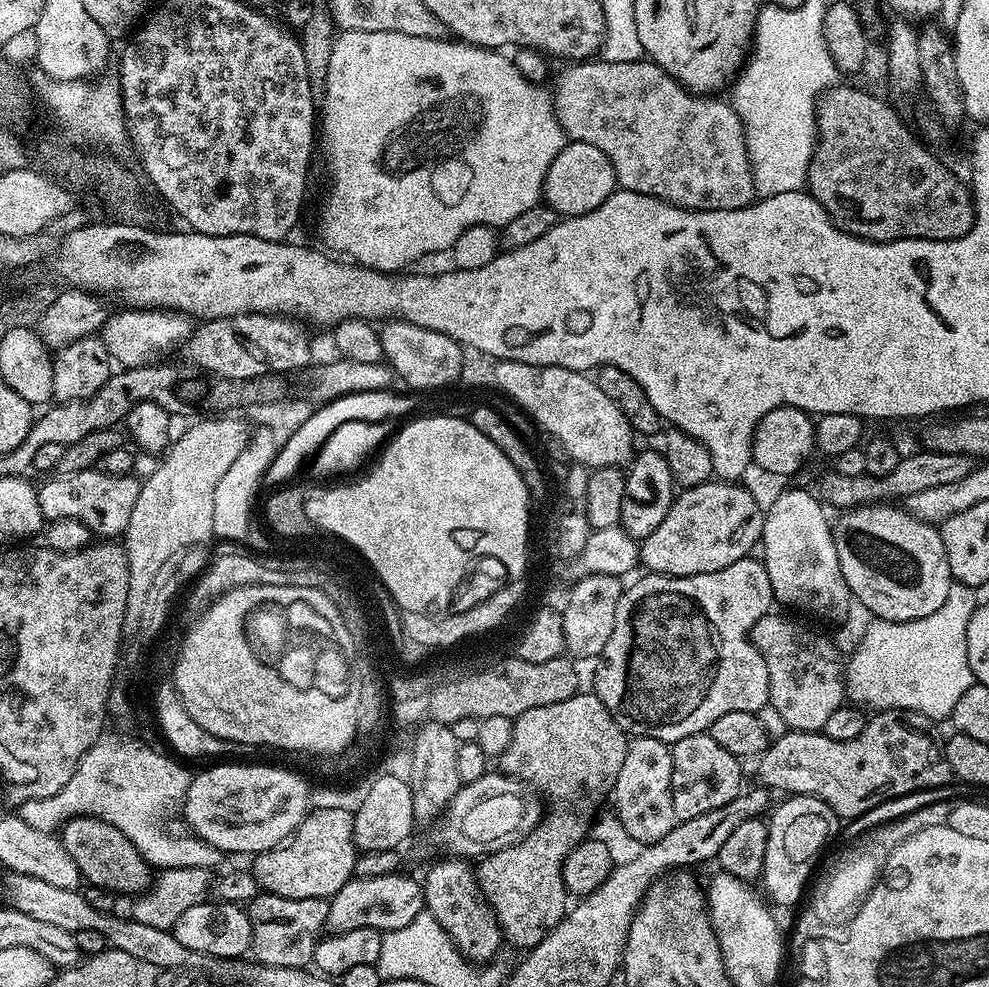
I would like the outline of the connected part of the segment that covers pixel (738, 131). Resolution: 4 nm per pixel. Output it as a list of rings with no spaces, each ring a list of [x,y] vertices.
[[[603,58],[572,62],[557,74],[554,87],[556,121],[562,126],[565,137],[569,141],[598,146],[598,150],[610,158],[620,188],[650,194],[695,212],[738,210],[753,203],[756,196],[740,115],[727,99],[716,99],[720,98],[689,92],[647,58],[634,62],[610,62]]]

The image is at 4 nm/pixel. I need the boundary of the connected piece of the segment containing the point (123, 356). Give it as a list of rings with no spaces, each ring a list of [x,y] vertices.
[[[128,308],[113,311],[98,331],[98,338],[106,346],[109,357],[121,369],[140,368],[144,364],[159,361],[166,352],[179,349],[192,334],[193,317],[183,312],[169,312],[162,308]]]

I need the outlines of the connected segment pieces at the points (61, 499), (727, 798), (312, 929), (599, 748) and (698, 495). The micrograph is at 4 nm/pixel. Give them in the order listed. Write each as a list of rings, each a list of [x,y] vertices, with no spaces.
[[[87,468],[85,472],[75,472],[74,474],[56,474],[53,480],[48,480],[44,485],[39,485],[37,491],[38,506],[45,521],[51,522],[62,518],[78,518],[82,526],[86,526],[97,537],[100,538],[120,538],[123,537],[126,526],[130,522],[130,514],[134,510],[134,502],[138,502],[141,481],[135,480],[135,475],[111,476],[101,472],[96,468]]]
[[[699,732],[682,738],[671,745],[672,749],[672,797],[677,821],[698,818],[718,806],[726,806],[742,791],[740,785],[741,761],[730,750],[722,750],[711,734]]]
[[[261,891],[253,900],[247,901],[246,911],[252,927],[250,952],[259,963],[287,968],[308,968],[313,963],[315,946],[328,923],[327,899],[295,900]]]
[[[587,690],[566,698],[566,702],[554,702],[554,706],[538,706],[534,710],[526,710],[526,714],[513,719],[510,746],[506,746],[506,750],[498,758],[499,771],[505,776],[524,781],[545,801],[553,800],[556,804],[574,799],[579,792],[592,793],[577,798],[576,812],[572,808],[545,811],[539,826],[525,840],[519,840],[506,850],[498,850],[483,857],[475,865],[480,893],[496,915],[500,935],[507,943],[509,940],[514,947],[521,950],[538,946],[538,942],[542,942],[542,938],[564,917],[570,904],[570,893],[564,889],[562,882],[562,866],[566,862],[566,854],[570,854],[570,850],[574,850],[574,846],[589,835],[588,823],[592,820],[592,807],[599,802],[600,796],[607,797],[616,784],[618,770],[622,770],[622,762],[626,758],[628,741],[629,737],[620,729],[618,722],[614,722],[610,710],[606,710],[600,699]]]
[[[713,478],[707,484],[683,489],[673,499],[666,518],[662,518],[658,525],[658,530],[654,530],[654,534],[647,536],[640,544],[640,564],[648,567],[645,569],[649,573],[658,576],[693,576],[710,574],[745,559],[752,545],[761,539],[765,509],[746,489],[739,488],[740,486],[736,482]]]

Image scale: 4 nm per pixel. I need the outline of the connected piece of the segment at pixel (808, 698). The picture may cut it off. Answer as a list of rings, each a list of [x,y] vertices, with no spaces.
[[[769,614],[758,618],[752,627],[752,642],[766,662],[768,702],[782,714],[785,729],[794,732],[818,732],[830,714],[846,702],[846,660],[828,636],[791,620]]]

